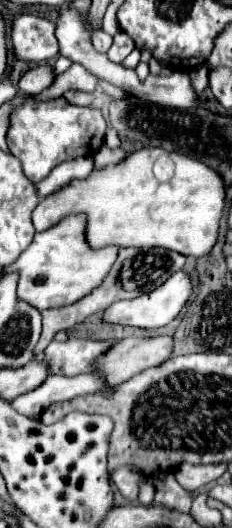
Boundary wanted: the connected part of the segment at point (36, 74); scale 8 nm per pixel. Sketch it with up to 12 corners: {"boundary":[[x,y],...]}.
{"boundary":[[40,64],[28,70],[18,88],[38,94],[54,82],[54,68]]}

